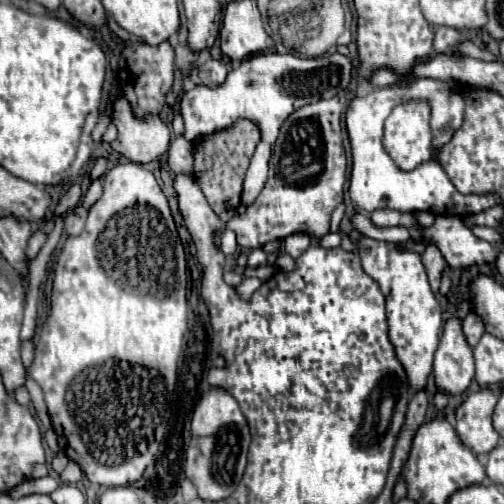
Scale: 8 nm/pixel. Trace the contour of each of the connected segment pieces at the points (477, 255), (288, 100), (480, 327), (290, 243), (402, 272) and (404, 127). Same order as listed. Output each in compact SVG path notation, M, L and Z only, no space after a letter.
M438 215L434 225L428 227L428 237L440 245L440 253L450 267L470 267L496 263L496 251L488 241L474 237L460 217Z
M276 51L246 57L240 61L236 69L228 73L222 85L218 87L196 85L194 89L182 95L180 109L186 125L184 137L192 143L196 141L196 137L204 137L204 133L226 129L236 119L248 119L258 125L258 129L262 131L262 147L258 147L252 157L252 163L248 167L246 181L244 181L244 191L242 191L242 205L248 207L256 201L258 193L266 183L270 151L278 137L278 129L286 121L286 117L308 103L334 97L338 91L348 87L350 75L352 75L352 63L348 57L340 53L320 57L320 59L302 59L290 53L280 55Z
M470 311L462 321L462 331L466 335L466 341L474 347L480 341L480 337L484 335L484 319L478 313Z
M292 233L284 239L280 239L280 245L284 245L284 253L298 259L310 245L310 237L306 233Z
M360 237L358 253L362 269L380 285L380 291L386 297L390 341L396 347L396 357L400 357L412 389L420 389L420 385L426 385L432 371L432 359L442 327L442 309L434 291L430 289L422 255L408 249L404 243L386 243L370 237Z
M410 99L402 105L396 105L384 123L384 137L382 137L386 153L392 157L398 169L412 171L418 165L436 157L436 147L432 141L430 129L430 105L426 99Z

